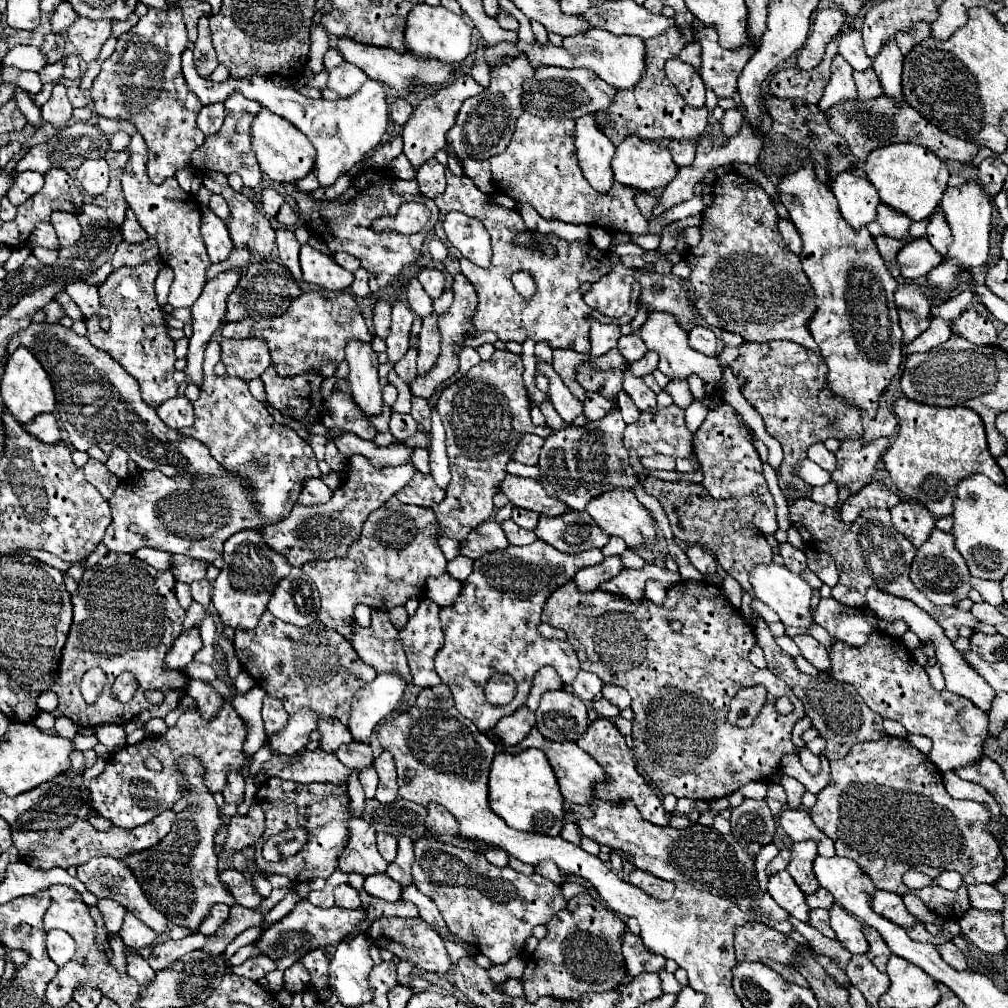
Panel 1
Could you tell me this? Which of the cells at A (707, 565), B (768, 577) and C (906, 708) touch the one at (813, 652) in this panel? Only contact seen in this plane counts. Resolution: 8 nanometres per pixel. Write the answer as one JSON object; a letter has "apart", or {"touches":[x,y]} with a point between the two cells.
{"A":"apart","B":{"touches":[818,641]},"C":{"touches":[830,661]}}

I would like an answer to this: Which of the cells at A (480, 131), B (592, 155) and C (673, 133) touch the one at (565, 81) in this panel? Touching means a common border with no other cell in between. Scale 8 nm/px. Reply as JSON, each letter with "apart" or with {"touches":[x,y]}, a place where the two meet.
{"A":{"touches":[522,89]},"B":{"touches":[584,114]},"C":{"touches":[608,104]}}

